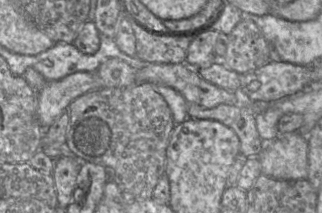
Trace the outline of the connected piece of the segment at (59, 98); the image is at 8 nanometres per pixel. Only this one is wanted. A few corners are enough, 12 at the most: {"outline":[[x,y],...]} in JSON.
{"outline":[[28,67],[37,119],[49,128],[74,99],[103,87],[96,72],[49,81]]}

